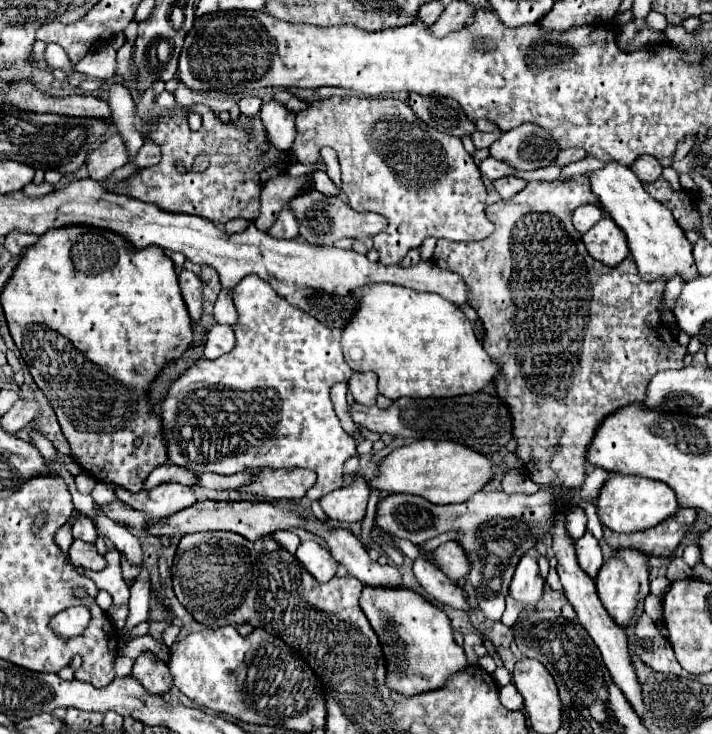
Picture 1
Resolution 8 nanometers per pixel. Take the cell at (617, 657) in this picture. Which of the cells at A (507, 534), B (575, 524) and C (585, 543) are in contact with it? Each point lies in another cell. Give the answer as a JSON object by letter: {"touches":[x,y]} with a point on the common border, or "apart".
{"A":{"touches":[555,521]},"B":{"touches":[565,530]},"C":{"touches":[580,566]}}

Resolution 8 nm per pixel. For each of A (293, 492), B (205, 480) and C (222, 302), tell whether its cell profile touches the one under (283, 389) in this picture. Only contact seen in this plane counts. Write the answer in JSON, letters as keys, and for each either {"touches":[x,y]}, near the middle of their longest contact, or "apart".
{"A":{"touches":[309,471]},"B":{"touches":[222,474]},"C":{"touches":[234,307]}}

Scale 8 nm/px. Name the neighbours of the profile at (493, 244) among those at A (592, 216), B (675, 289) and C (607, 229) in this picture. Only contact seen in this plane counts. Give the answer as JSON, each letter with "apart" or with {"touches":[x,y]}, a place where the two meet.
{"A":{"touches":[579,206]},"B":{"touches":[664,288]},"C":{"touches":[604,263]}}

